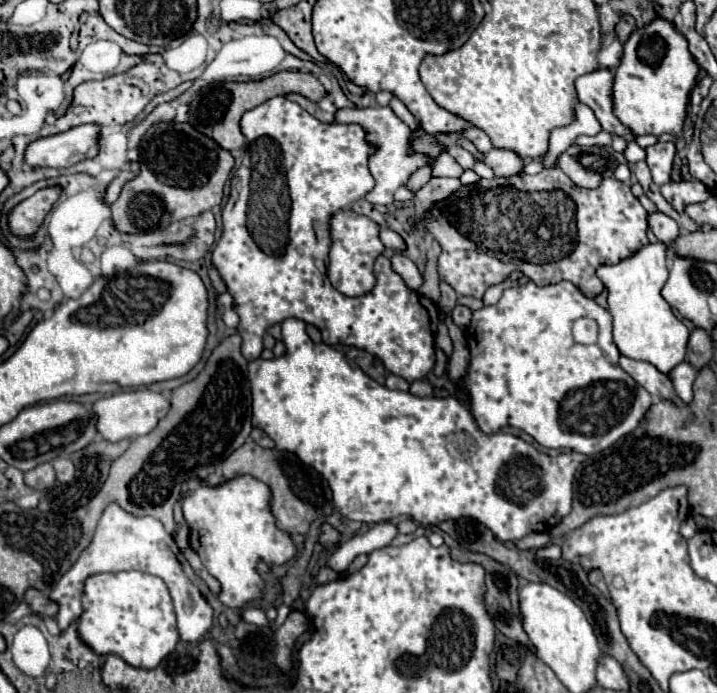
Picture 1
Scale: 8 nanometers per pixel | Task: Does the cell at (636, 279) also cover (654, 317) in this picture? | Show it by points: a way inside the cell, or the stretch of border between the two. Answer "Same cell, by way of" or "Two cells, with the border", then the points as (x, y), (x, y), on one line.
Same cell, by way of (637, 298)

